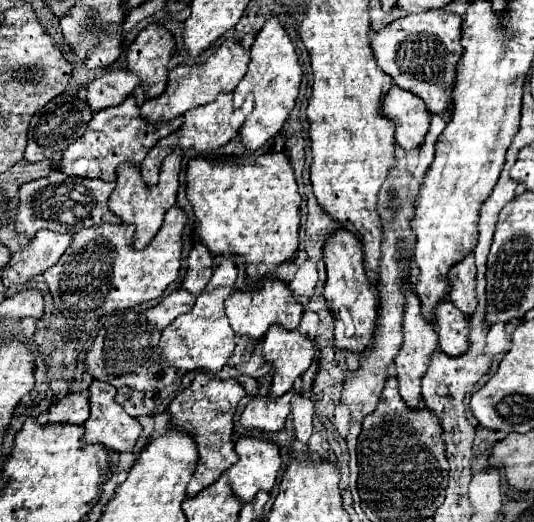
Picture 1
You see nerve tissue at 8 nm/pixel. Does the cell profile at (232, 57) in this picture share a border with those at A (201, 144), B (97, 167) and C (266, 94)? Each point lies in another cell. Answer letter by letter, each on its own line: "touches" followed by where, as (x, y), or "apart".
A: touches (205, 103)
B: touches (143, 119)
C: touches (245, 73)

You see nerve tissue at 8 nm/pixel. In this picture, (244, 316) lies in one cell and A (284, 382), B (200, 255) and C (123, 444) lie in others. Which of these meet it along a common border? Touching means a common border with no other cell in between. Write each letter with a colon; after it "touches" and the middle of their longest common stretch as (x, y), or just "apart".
A: touches (281, 326)
B: apart
C: apart

